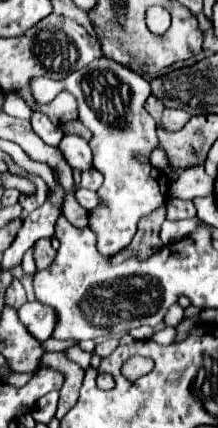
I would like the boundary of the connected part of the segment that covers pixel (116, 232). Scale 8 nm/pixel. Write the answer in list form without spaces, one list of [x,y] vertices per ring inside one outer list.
[[[104,57],[100,63],[90,63],[68,79],[34,79],[30,85],[38,103],[52,101],[62,89],[68,89],[78,99],[78,119],[94,135],[90,139],[94,169],[104,175],[98,195],[106,205],[90,211],[88,226],[97,236],[98,251],[104,256],[113,255],[130,244],[137,231],[138,219],[164,205],[168,195],[168,177],[164,171],[138,161],[138,155],[148,157],[158,147],[156,123],[144,109],[144,103],[152,93],[150,83],[138,73],[132,73],[128,67]]]

